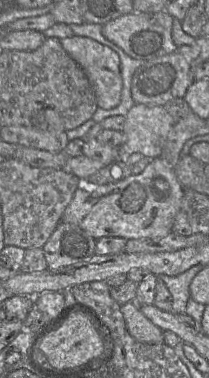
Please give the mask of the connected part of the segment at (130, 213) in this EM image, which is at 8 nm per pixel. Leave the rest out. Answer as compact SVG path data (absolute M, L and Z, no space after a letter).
M158 157L152 159L141 173L118 182L95 185L85 184L82 181L67 206L62 220L79 226L95 239L101 237L119 237L127 240L163 238L172 232L184 191L174 168Z

